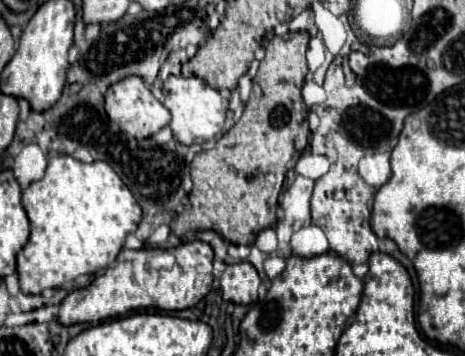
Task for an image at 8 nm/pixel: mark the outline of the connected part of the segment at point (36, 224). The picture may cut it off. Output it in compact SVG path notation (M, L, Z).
M70 155L48 161L46 175L22 191L22 205L30 219L30 239L18 253L20 291L26 295L40 295L48 287L106 269L142 215L130 189L106 161L82 163Z

